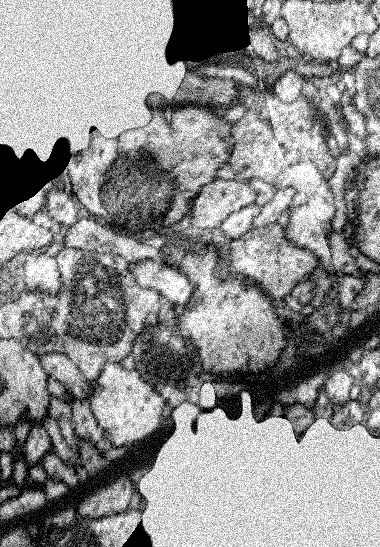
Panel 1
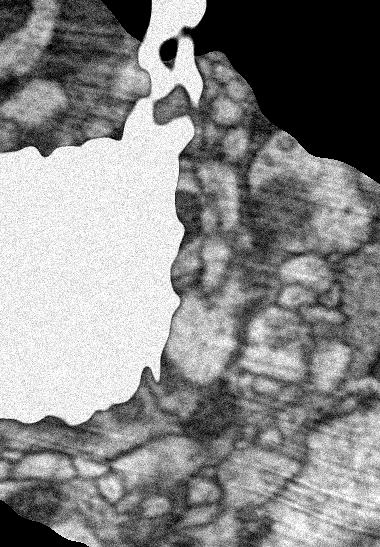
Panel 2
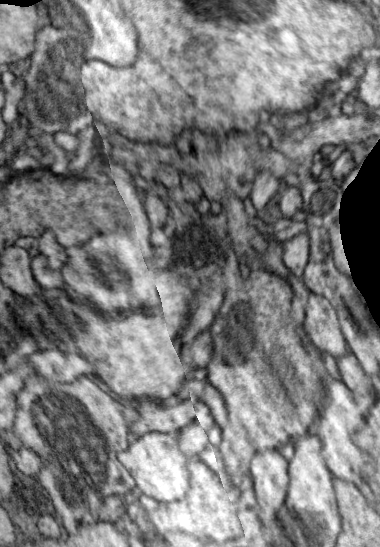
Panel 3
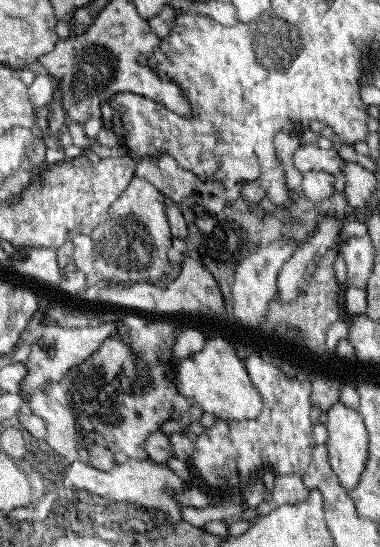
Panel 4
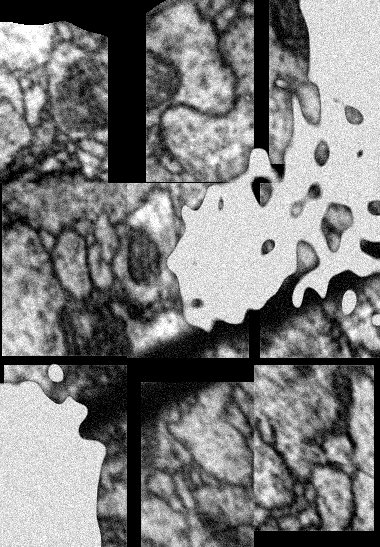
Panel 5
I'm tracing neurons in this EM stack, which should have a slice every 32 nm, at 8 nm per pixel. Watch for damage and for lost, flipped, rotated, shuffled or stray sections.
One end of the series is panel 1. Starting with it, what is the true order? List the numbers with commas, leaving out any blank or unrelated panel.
1, 2, 3, 5, 4

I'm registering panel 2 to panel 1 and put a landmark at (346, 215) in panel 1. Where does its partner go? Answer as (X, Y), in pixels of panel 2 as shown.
(330, 407)

